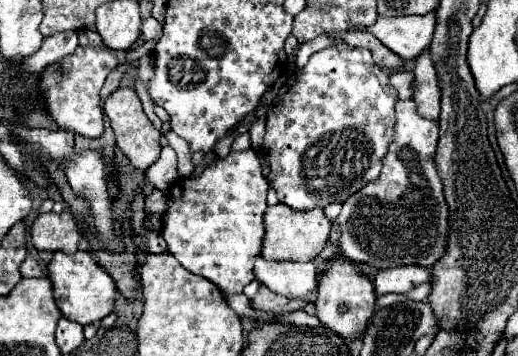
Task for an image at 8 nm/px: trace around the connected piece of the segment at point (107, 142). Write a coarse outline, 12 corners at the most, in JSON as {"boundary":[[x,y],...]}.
{"boundary":[[104,128],[100,138],[74,136],[74,152],[96,150],[112,160],[116,140],[112,128]]}

